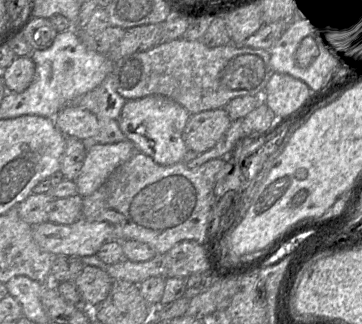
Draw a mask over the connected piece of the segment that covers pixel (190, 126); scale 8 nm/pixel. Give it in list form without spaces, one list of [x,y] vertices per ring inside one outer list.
[[[226,106],[194,112],[185,127],[188,151],[199,154],[211,149],[225,134],[232,123]]]

